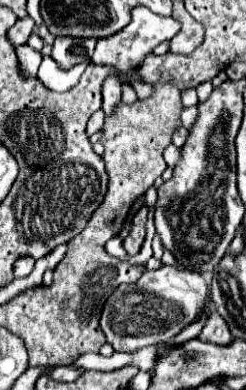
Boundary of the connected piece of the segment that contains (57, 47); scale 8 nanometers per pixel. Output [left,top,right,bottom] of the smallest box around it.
[51,38,95,68]

